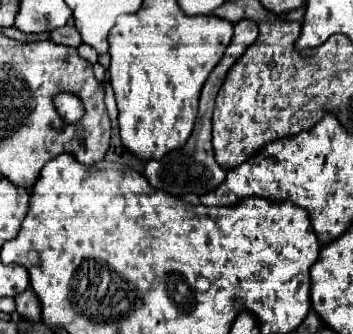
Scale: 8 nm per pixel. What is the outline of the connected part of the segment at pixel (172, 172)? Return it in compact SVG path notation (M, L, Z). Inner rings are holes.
M241 19L235 25L235 33L233 39L223 55L223 59L219 61L219 65L213 69L213 73L209 75L207 83L203 85L201 91L201 101L199 101L199 115L197 115L197 123L195 129L189 137L189 141L185 143L183 149L171 151L169 155L165 155L161 161L147 161L145 163L145 177L147 181L155 187L161 189L165 193L171 193L175 197L183 197L183 195L205 195L211 193L213 189L217 189L217 185L221 185L221 181L225 181L225 171L217 165L215 157L213 157L213 147L211 147L211 115L213 115L213 105L215 105L215 97L223 85L223 79L229 71L229 67L245 53L245 49L257 39L257 23L249 21L249 19Z

